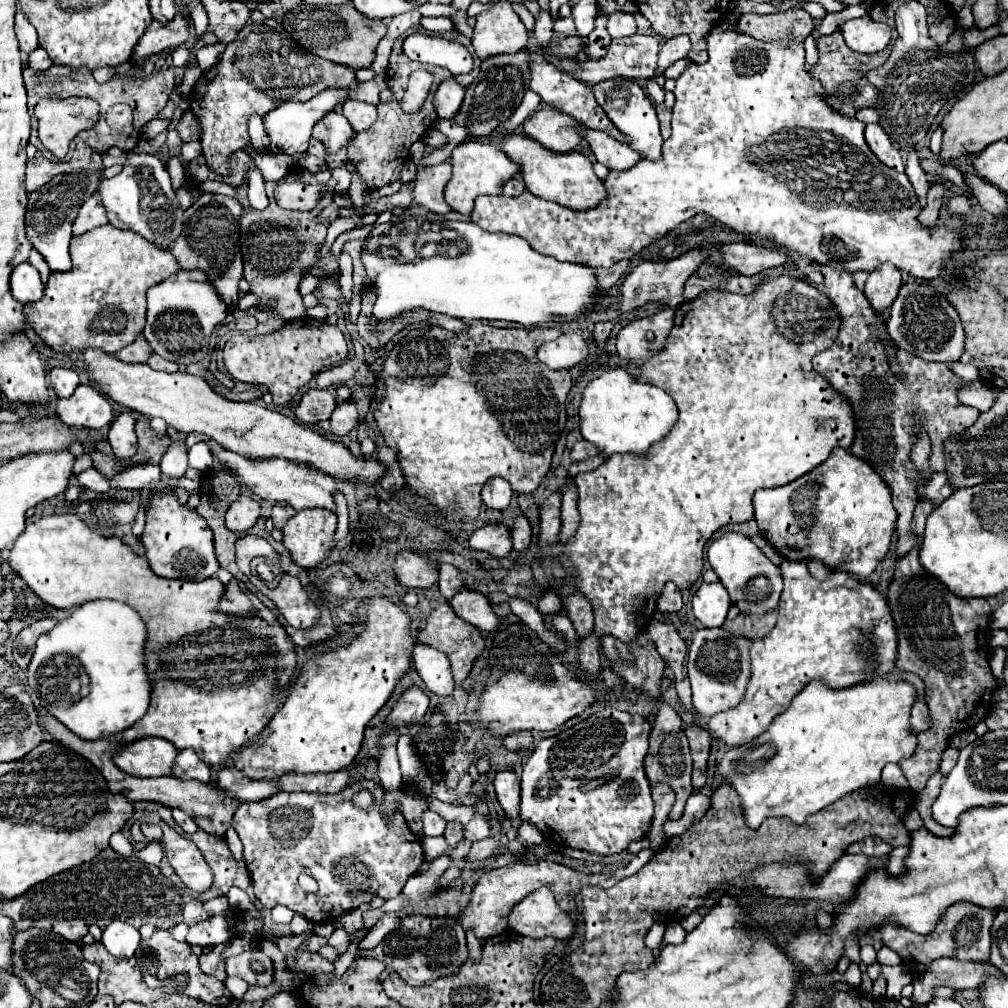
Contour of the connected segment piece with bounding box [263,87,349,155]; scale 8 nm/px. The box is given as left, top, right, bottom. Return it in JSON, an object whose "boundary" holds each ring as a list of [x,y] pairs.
{"boundary":[[[335,87],[335,89],[329,89],[329,91],[321,91],[321,95],[315,95],[313,99],[305,101],[305,103],[299,103],[299,101],[285,101],[283,105],[279,105],[277,109],[269,111],[265,117],[263,117],[263,123],[265,123],[265,131],[271,139],[271,145],[269,145],[269,151],[273,153],[297,153],[297,151],[307,151],[307,145],[309,145],[309,139],[311,139],[311,129],[317,121],[321,121],[327,113],[335,111],[335,107],[339,103],[345,103],[349,99],[349,89],[347,87]]]}

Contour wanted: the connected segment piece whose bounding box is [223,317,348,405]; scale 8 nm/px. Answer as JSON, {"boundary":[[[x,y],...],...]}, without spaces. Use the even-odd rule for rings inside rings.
{"boundary":[[[311,317],[293,319],[279,331],[263,337],[235,335],[223,349],[223,361],[233,379],[265,385],[273,395],[275,405],[285,405],[307,385],[321,369],[337,365],[346,358],[348,346],[345,336],[337,325],[327,325]]]}

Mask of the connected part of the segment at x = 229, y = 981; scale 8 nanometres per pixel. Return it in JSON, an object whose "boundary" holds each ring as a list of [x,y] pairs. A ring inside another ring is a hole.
{"boundary":[[[227,977],[225,979],[225,987],[231,991],[231,995],[233,995],[233,999],[243,999],[243,995],[247,993],[247,989],[249,989],[249,983],[245,983],[243,979],[239,979],[239,977]]]}

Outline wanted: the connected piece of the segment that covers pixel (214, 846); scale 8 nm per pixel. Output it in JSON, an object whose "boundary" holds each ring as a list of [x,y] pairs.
{"boundary":[[[195,831],[193,835],[187,835],[203,853],[205,861],[209,863],[209,867],[213,869],[213,885],[211,889],[203,895],[203,899],[213,899],[213,897],[221,897],[229,891],[229,887],[239,887],[239,889],[247,889],[251,883],[251,877],[247,873],[245,867],[239,867],[237,861],[233,859],[225,837],[215,837],[215,835],[207,835],[205,831]]]}

